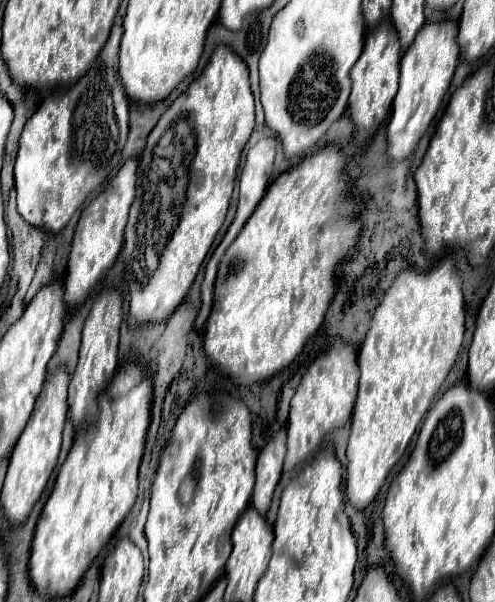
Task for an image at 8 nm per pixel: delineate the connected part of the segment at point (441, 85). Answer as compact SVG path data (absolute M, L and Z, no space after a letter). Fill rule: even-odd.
M427 22L425 28L421 28L421 36L413 42L413 48L403 54L401 58L401 82L399 92L393 100L393 114L387 124L387 140L389 140L389 160L401 162L407 156L411 156L421 140L421 136L427 132L431 120L435 118L443 96L449 90L453 72L459 64L459 46L457 46L457 22Z

